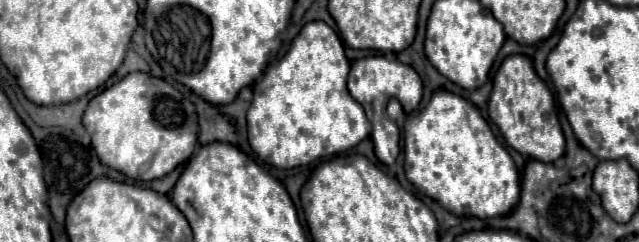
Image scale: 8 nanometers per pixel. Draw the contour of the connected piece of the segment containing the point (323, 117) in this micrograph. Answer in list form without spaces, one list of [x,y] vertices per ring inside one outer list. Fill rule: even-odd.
[[[322,21],[304,25],[300,35],[292,41],[292,47],[286,57],[276,67],[266,69],[264,77],[258,83],[260,89],[254,91],[254,101],[248,109],[248,141],[254,153],[268,165],[280,169],[294,169],[308,165],[316,159],[348,151],[360,141],[364,141],[370,135],[370,123],[362,105],[354,101],[348,93],[348,73],[350,61],[346,59],[344,45],[336,31]]]

